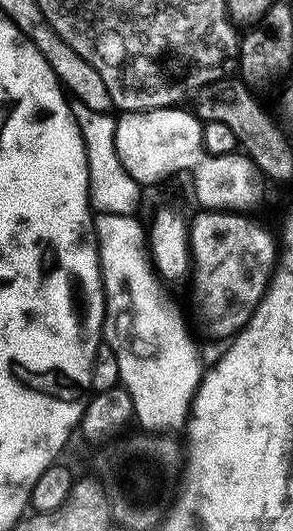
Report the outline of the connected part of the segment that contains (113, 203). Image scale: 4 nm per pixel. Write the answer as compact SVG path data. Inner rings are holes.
M81 100L71 101L74 122L78 122L78 130L82 134L82 142L86 150L88 163L88 203L99 214L122 214L136 216L136 207L140 204L142 185L122 166L122 158L118 158L116 149L116 120L107 112L90 110Z

